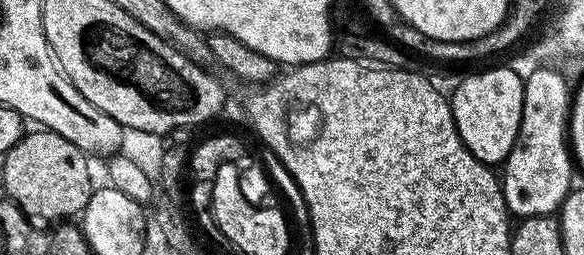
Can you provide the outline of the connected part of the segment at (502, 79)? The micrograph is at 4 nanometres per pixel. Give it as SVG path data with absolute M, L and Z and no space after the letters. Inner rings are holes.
M508 66L476 72L450 92L452 117L462 142L483 164L503 165L518 139L524 109L524 80Z

